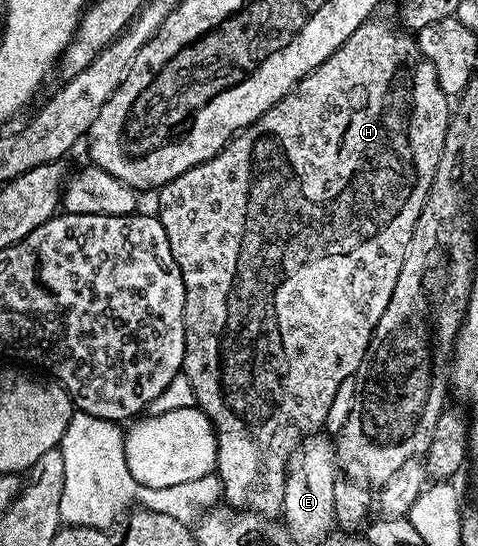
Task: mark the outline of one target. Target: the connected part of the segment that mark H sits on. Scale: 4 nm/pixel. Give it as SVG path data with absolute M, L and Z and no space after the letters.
M371 17L366 20L332 57L328 57L312 73L308 73L301 79L290 92L272 109L268 109L252 125L248 125L244 130L238 132L234 138L230 139L208 161L180 173L171 183L165 183L157 192L158 208L156 214L158 220L164 225L164 233L168 237L168 249L172 249L172 257L176 257L176 265L182 274L186 296L184 297L184 325L186 326L186 348L184 349L184 361L182 362L182 371L188 377L188 381L194 390L194 402L201 411L208 416L210 422L214 425L214 433L218 436L218 465L216 474L222 480L222 493L225 502L231 508L240 511L255 511L258 515L274 517L282 510L284 501L284 491L286 489L286 468L290 465L290 460L302 440L307 435L313 435L321 432L326 423L326 418L330 415L330 410L334 407L334 402L338 399L338 390L346 383L349 375L357 376L362 369L362 363L366 360L368 345L372 341L372 333L376 325L380 325L380 317L384 309L388 309L388 301L392 301L392 289L396 289L396 277L400 277L400 265L404 265L404 253L408 253L408 245L412 241L412 233L416 229L416 221L420 217L420 209L424 209L424 201L428 197L428 189L432 185L432 177L436 173L436 165L440 165L440 153L444 149L444 141L448 133L448 125L452 114L451 100L440 89L440 81L436 77L436 69L432 61L428 61L422 56L422 50L418 47L418 40L409 30L393 27L386 19Z

